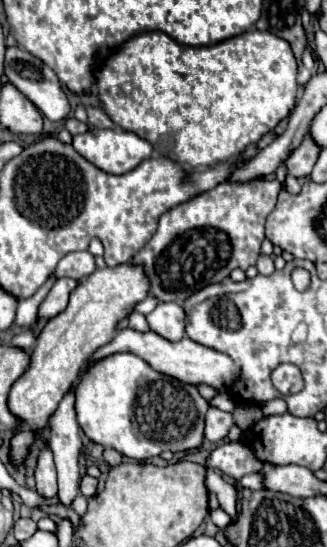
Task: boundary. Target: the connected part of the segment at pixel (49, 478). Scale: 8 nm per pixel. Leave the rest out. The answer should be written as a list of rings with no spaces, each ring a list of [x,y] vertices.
[[[42,442],[42,450],[38,454],[38,464],[36,464],[36,490],[42,496],[54,496],[58,492],[56,466],[54,466],[52,450],[50,450],[48,442]]]

